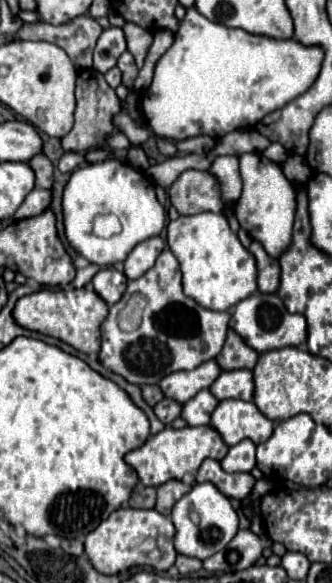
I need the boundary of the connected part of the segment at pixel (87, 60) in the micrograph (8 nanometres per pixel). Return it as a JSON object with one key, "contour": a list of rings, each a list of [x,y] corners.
{"contour":[[[78,16],[72,22],[52,26],[46,22],[24,24],[16,40],[46,40],[56,42],[66,50],[78,70],[92,68],[92,52],[102,34],[102,26],[90,16]]]}

